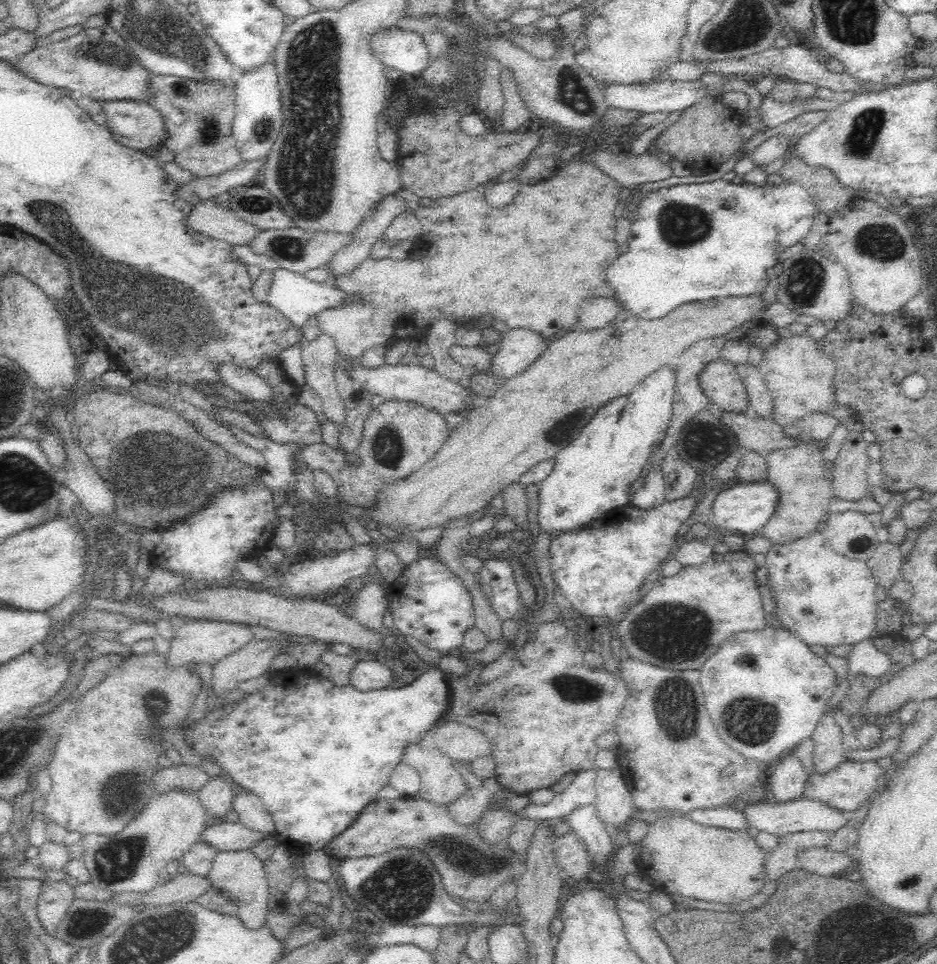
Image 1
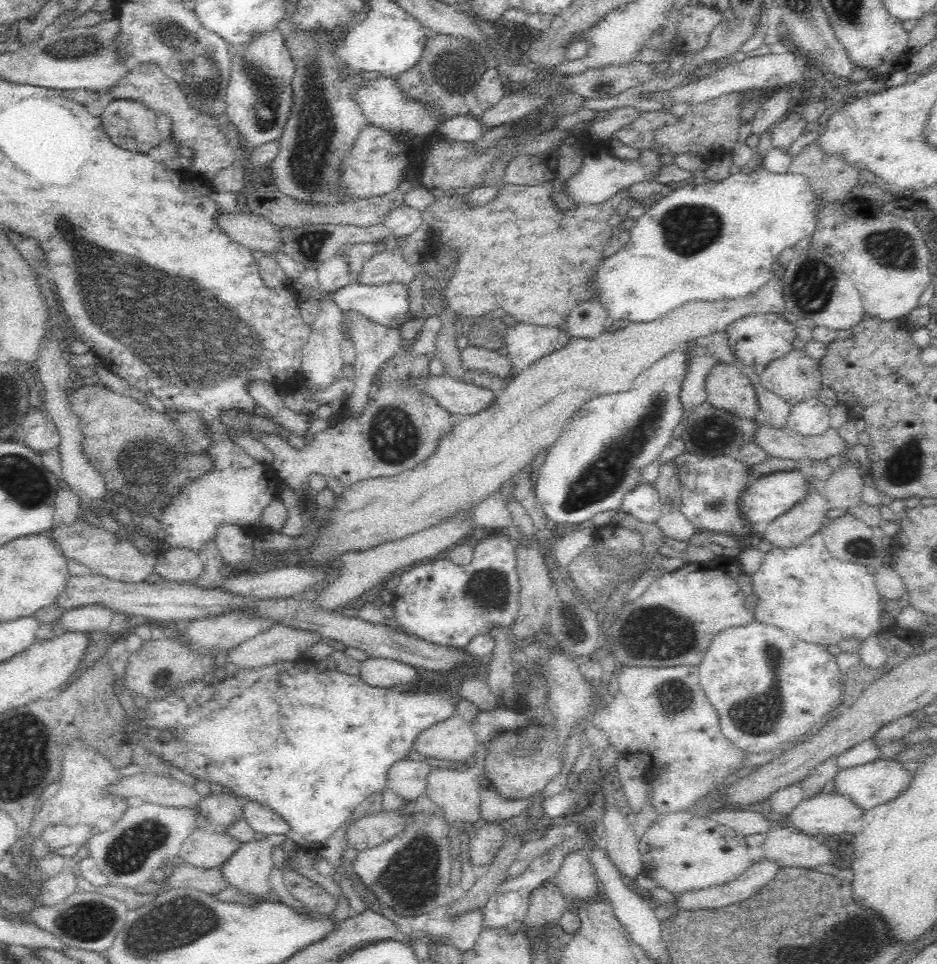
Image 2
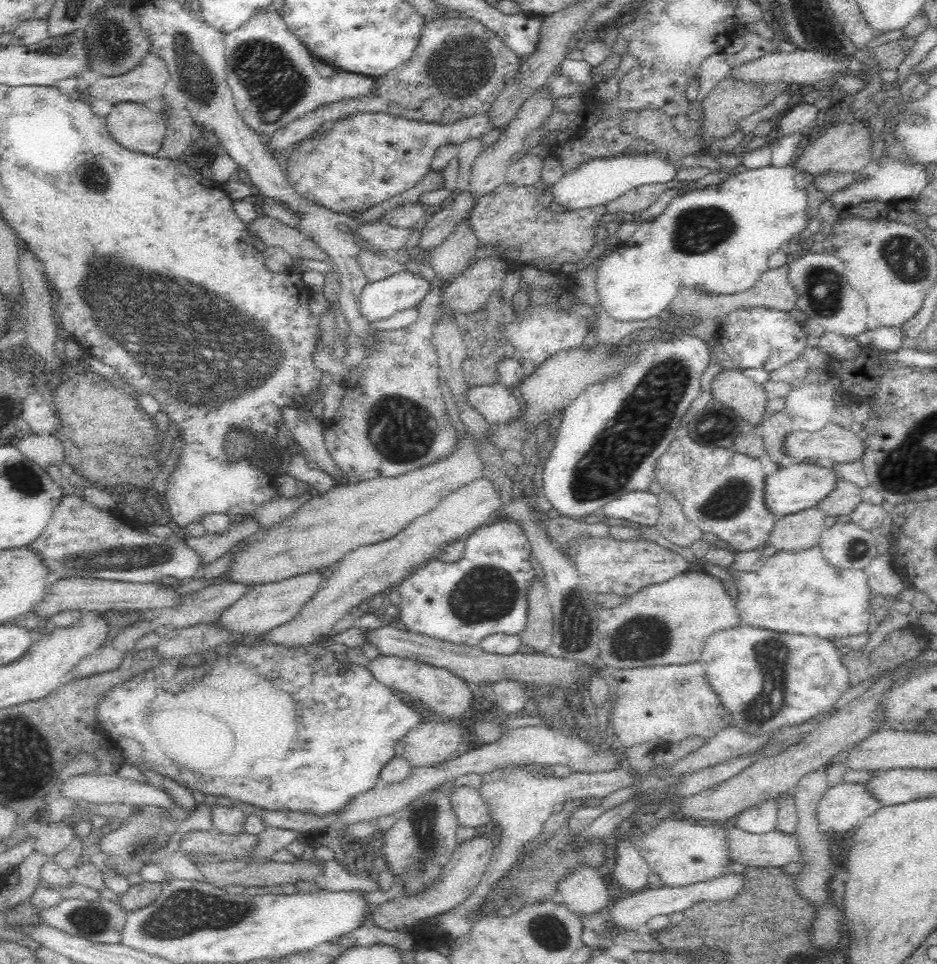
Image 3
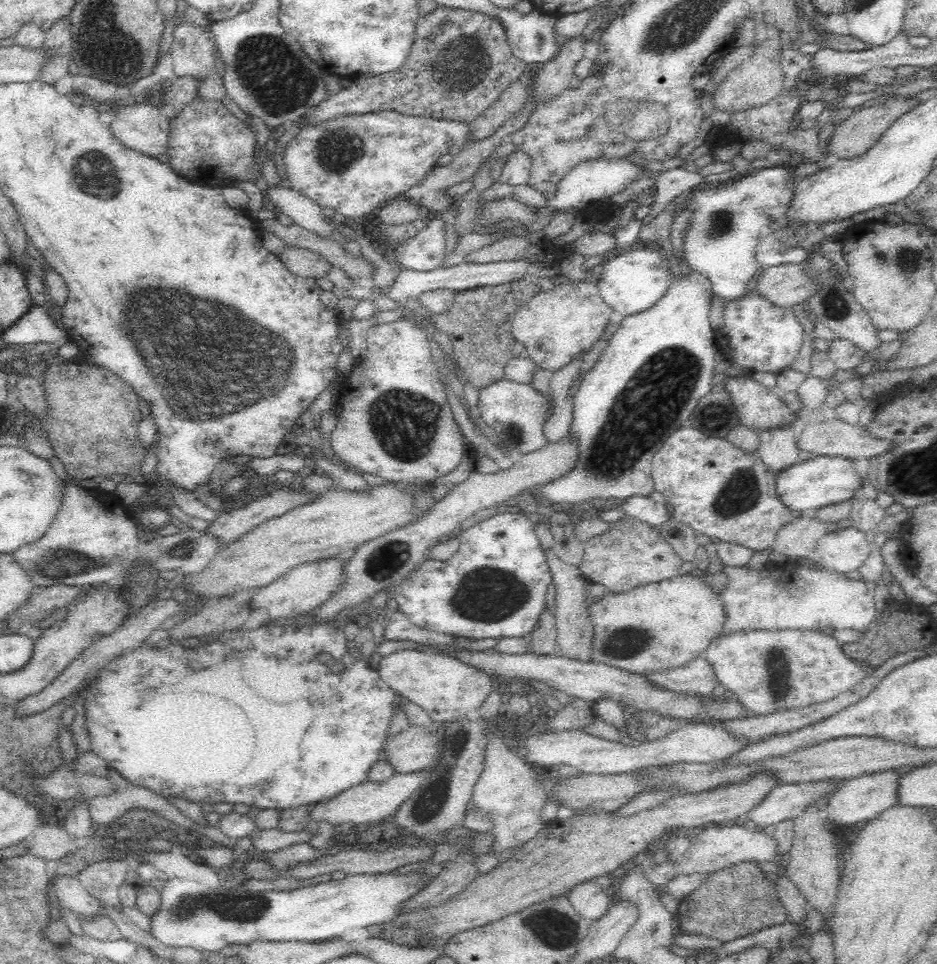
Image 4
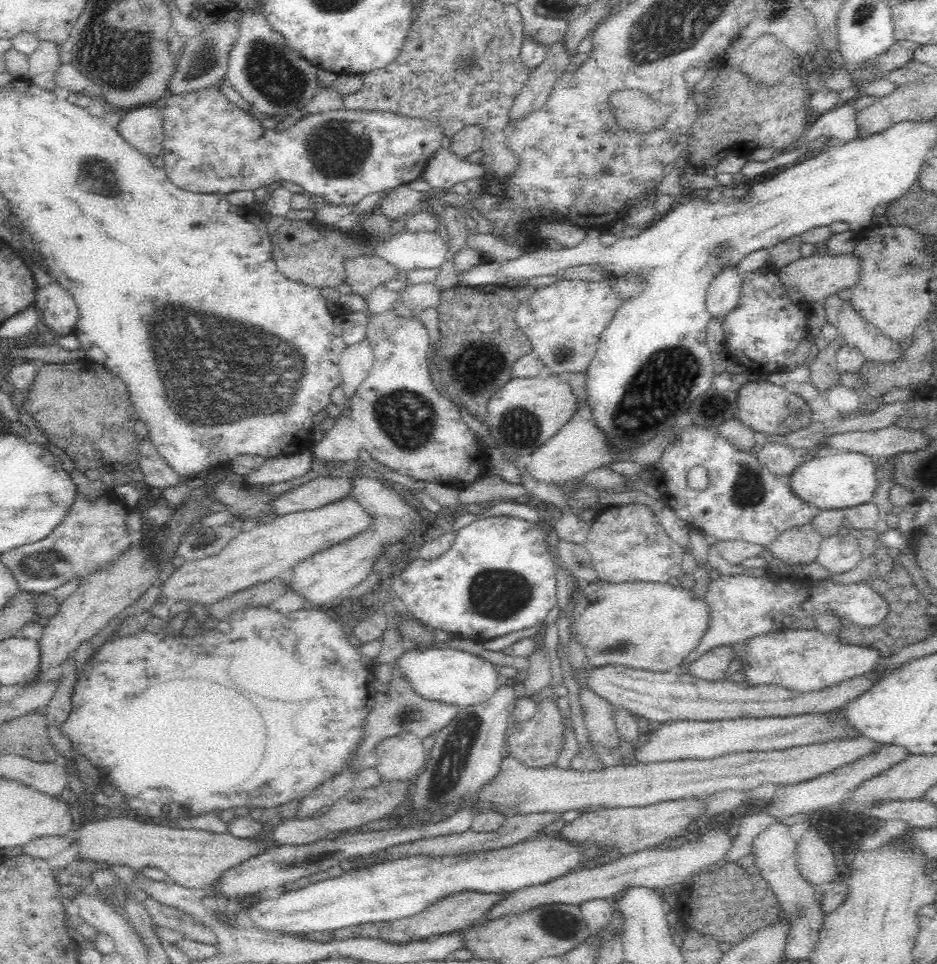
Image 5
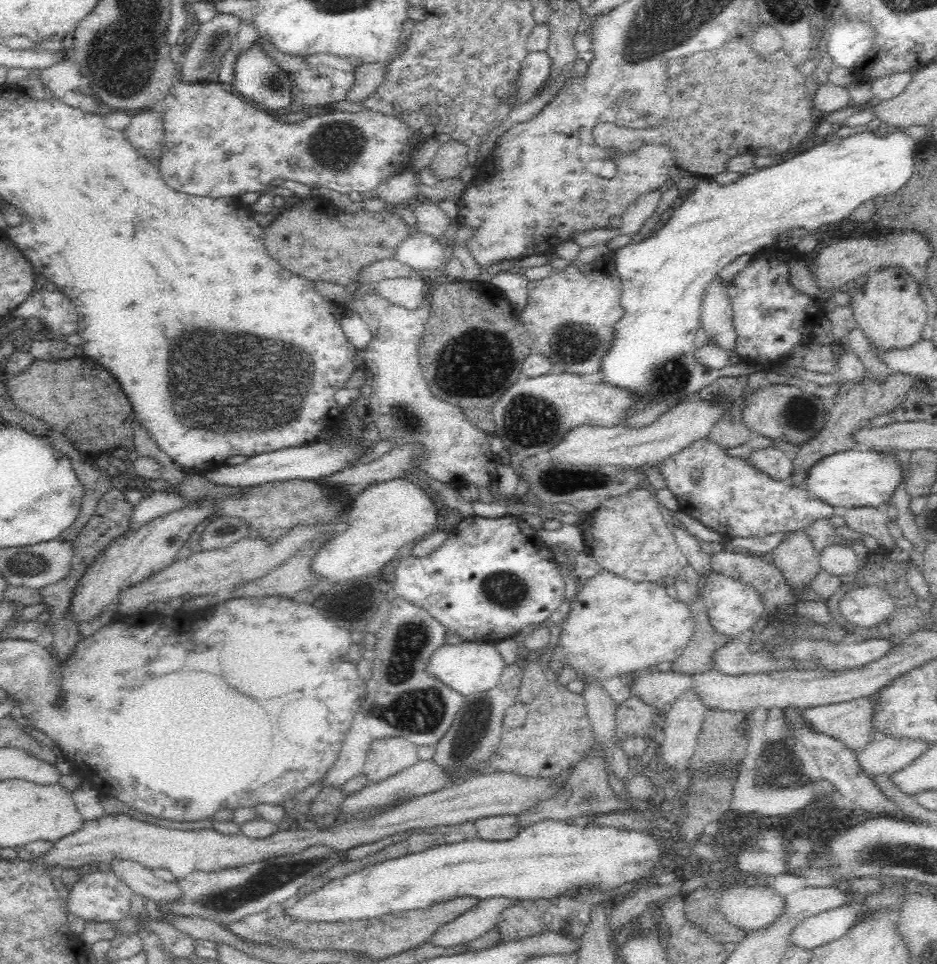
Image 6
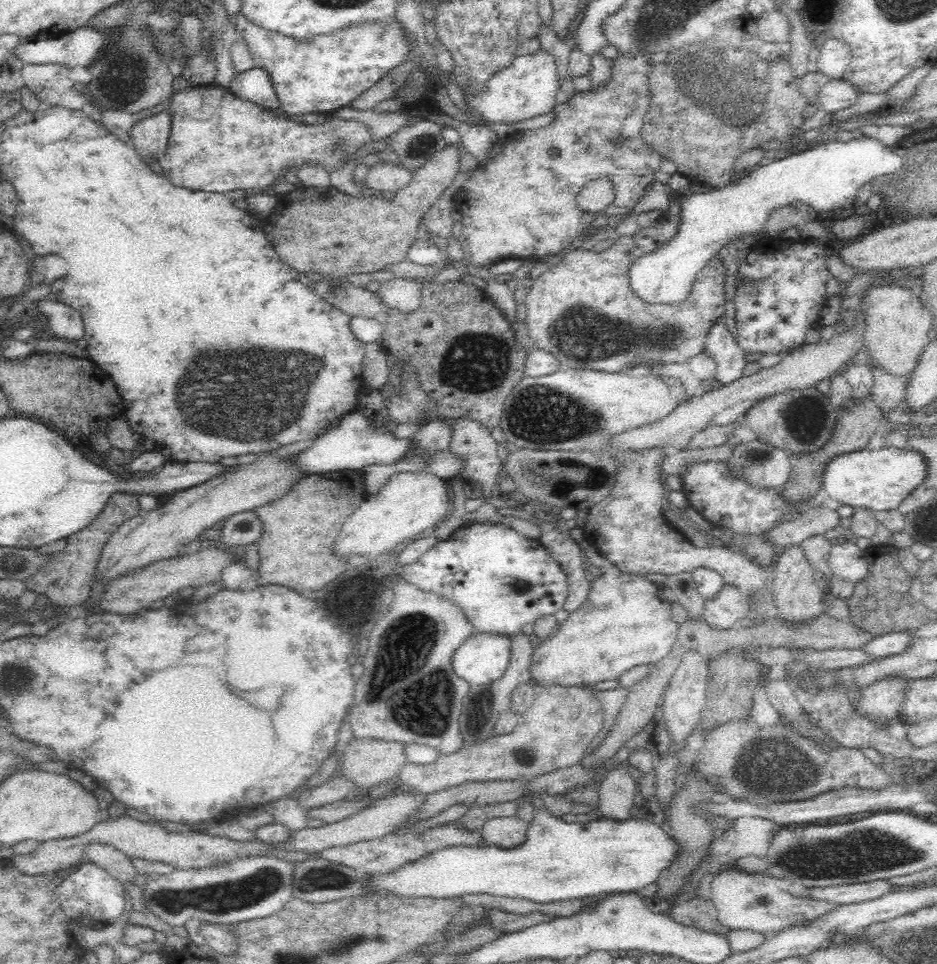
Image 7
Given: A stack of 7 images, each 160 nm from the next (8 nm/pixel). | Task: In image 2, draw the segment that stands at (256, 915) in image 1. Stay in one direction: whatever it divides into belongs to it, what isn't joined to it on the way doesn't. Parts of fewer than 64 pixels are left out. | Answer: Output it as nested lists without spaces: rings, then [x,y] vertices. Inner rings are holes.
[[[272,835],[242,843],[238,850],[234,850],[228,860],[224,860],[224,864],[218,867],[230,888],[259,898],[254,906],[268,902],[266,896],[271,890],[270,870],[275,866],[272,859],[274,846],[287,847],[286,836]]]

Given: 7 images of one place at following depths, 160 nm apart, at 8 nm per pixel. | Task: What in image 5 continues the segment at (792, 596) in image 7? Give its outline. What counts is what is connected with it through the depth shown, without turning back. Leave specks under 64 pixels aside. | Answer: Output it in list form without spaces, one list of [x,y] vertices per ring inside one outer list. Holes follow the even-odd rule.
[[[811,522],[800,524],[782,532],[767,548],[767,555],[790,565],[808,565],[815,562],[823,541]]]

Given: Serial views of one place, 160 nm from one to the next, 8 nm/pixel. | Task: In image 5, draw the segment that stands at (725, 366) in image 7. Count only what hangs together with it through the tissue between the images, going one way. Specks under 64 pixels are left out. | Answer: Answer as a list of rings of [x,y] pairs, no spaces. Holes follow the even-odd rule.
[[[737,264],[725,267],[712,280],[706,296],[706,305],[713,318],[723,320],[738,305],[742,282],[748,274],[740,273],[739,270]]]

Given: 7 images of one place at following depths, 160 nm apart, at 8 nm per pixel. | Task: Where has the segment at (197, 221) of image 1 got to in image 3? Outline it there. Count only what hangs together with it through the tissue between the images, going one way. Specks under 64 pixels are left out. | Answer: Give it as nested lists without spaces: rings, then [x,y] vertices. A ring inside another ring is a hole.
[[[262,215],[246,224],[248,234],[257,237],[268,248],[280,247],[292,258],[312,258],[330,262],[326,251],[322,250],[314,241],[300,235],[297,227],[289,227],[279,220]]]

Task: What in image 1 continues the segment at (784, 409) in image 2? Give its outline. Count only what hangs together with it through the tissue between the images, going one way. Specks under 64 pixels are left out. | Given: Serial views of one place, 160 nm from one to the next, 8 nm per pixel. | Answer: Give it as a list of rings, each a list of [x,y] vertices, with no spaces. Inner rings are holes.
[[[747,360],[746,363],[738,363],[735,367],[736,372],[740,375],[741,381],[744,383],[749,406],[756,411],[758,417],[769,419],[773,412],[772,397],[760,371]]]

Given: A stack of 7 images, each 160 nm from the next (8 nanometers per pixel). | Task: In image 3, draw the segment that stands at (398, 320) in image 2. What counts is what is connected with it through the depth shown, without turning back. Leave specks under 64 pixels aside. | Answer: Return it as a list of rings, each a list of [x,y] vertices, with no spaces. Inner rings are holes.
[[[400,272],[364,286],[359,306],[364,319],[388,319],[418,305],[429,292],[430,282],[412,272]]]

